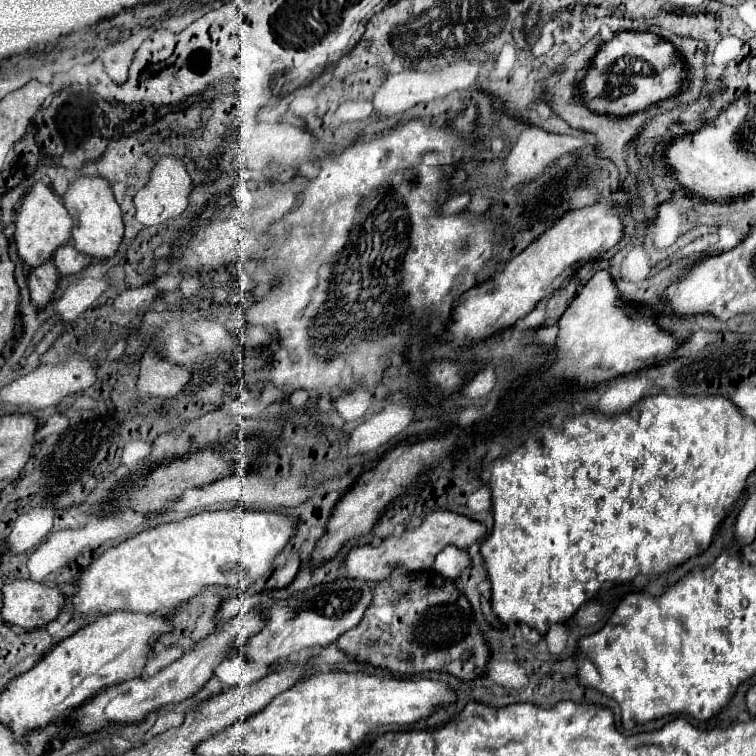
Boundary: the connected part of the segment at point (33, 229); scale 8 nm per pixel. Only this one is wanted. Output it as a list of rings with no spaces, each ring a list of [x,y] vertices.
[[[36,181],[34,187],[22,197],[20,207],[16,209],[14,225],[14,239],[20,259],[30,267],[38,267],[42,265],[42,261],[48,261],[54,255],[54,249],[58,245],[64,245],[70,239],[72,217],[68,209],[62,205],[60,195],[56,195],[56,191],[46,181]]]

